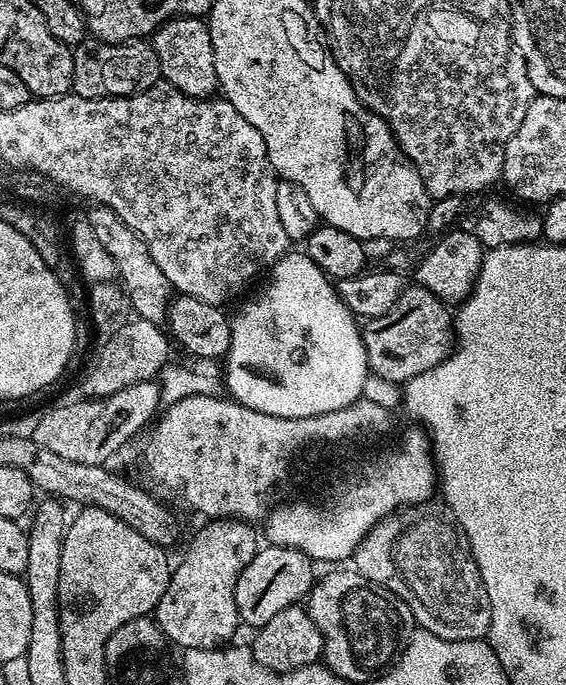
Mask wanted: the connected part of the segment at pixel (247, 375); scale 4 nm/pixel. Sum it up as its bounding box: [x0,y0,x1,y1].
[226,250,370,418]

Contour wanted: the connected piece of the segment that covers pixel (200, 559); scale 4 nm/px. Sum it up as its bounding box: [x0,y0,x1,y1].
[154,518,258,650]

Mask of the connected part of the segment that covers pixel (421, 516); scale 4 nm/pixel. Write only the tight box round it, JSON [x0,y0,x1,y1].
[355,503,490,640]

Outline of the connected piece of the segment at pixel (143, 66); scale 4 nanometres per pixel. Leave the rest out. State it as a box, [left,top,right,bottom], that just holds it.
[72,38,161,100]

